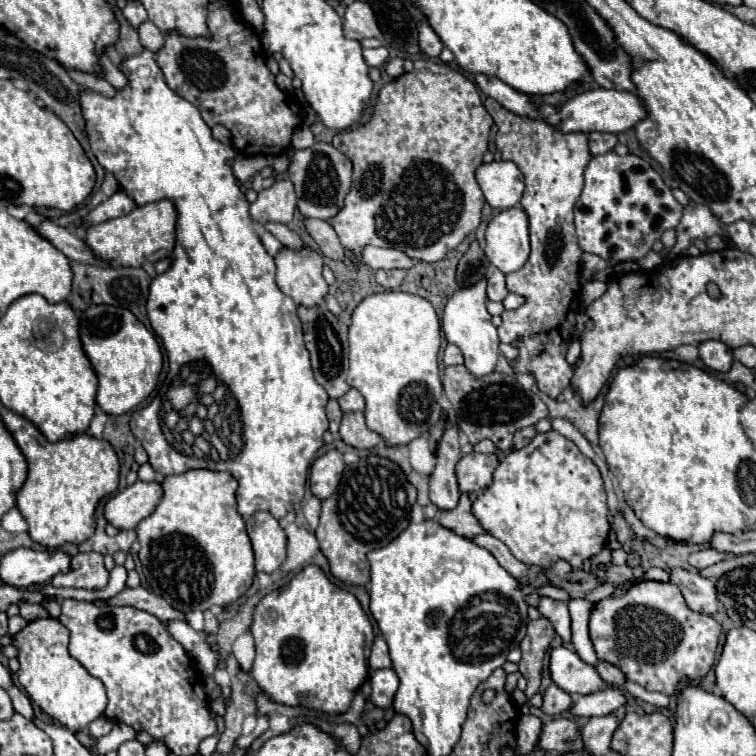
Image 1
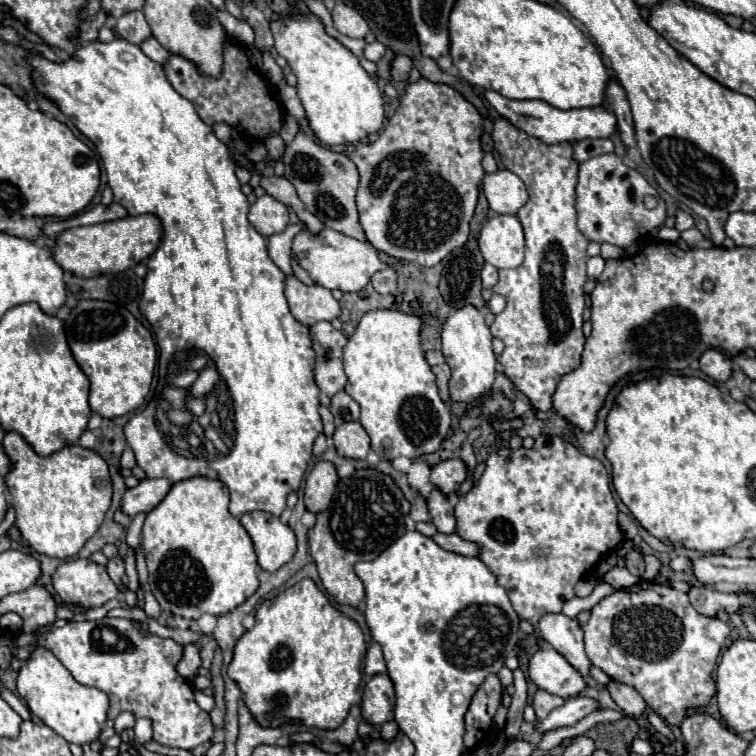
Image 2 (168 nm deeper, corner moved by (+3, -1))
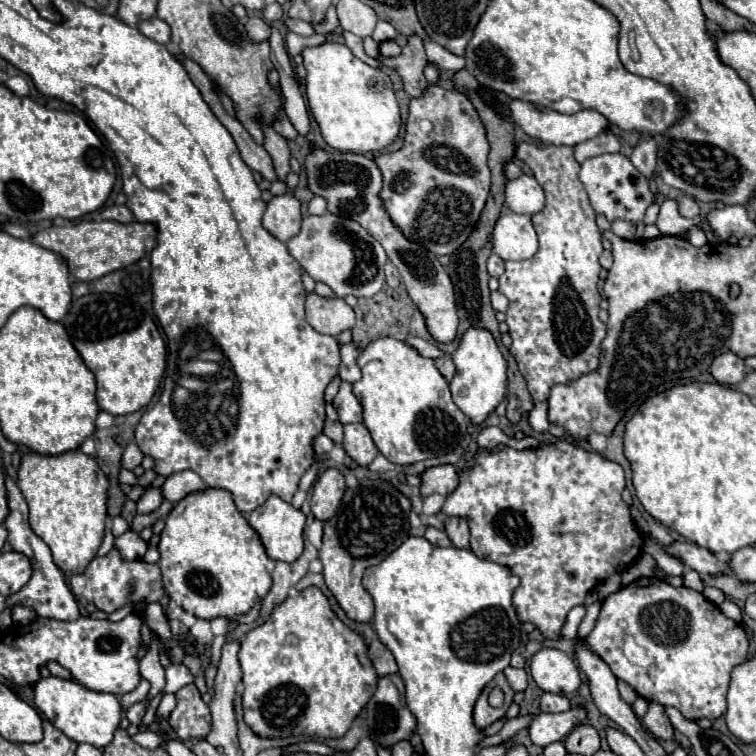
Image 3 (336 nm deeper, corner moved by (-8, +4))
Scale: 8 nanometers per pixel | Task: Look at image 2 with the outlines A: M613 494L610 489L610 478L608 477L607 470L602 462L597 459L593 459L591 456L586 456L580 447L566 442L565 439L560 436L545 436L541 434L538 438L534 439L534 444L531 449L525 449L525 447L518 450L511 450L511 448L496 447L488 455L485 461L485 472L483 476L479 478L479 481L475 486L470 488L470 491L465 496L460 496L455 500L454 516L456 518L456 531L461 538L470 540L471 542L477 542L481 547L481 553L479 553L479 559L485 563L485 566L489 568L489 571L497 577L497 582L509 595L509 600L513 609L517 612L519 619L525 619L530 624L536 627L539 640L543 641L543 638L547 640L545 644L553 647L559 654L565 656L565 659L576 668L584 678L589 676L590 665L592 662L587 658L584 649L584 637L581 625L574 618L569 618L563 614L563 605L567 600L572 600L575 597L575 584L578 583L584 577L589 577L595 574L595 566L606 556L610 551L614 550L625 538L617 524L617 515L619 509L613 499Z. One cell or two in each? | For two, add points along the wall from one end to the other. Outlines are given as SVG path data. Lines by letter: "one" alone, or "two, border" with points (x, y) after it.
A: two, border (561, 611), (548, 611), (538, 621), (536, 627)

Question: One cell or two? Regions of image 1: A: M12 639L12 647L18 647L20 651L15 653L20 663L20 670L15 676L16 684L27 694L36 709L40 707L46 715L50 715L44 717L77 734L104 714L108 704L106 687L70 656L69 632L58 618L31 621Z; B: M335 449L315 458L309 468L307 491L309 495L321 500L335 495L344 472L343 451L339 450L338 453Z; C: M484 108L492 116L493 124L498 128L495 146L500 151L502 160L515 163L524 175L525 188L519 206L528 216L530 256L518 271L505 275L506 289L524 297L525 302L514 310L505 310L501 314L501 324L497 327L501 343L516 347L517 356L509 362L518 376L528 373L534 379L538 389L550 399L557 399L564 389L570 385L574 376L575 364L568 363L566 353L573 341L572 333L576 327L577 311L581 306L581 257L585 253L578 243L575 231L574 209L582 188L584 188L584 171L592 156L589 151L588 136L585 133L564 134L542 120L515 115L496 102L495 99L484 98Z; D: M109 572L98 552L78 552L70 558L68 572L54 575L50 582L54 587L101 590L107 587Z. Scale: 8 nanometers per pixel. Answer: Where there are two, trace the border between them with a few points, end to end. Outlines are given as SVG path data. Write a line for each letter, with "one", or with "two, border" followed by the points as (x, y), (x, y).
A: one
B: one
C: one
D: one

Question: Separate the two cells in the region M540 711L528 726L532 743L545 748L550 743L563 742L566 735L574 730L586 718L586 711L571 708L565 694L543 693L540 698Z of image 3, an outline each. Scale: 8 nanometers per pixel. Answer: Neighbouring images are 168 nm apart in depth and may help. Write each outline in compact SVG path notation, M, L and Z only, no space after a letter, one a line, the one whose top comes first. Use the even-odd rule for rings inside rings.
M543 693L540 698L540 711L543 713L563 713L570 710L570 700L565 694Z
M570 708L563 713L543 713L533 717L528 726L532 743L545 748L550 743L563 742L566 735L574 730L586 718L586 711L581 708Z

